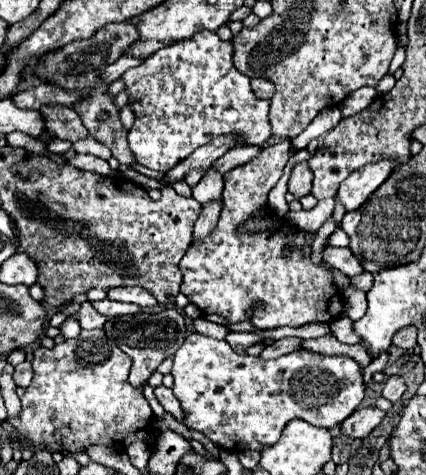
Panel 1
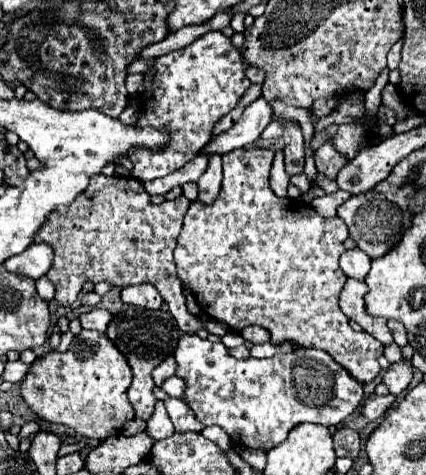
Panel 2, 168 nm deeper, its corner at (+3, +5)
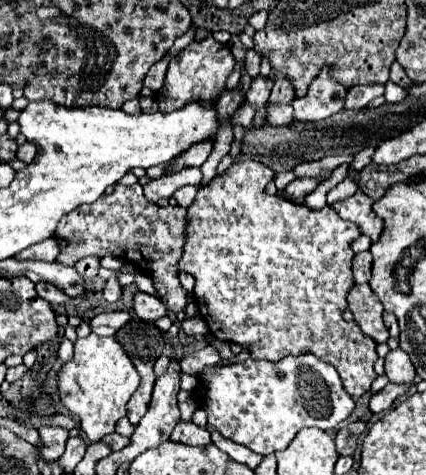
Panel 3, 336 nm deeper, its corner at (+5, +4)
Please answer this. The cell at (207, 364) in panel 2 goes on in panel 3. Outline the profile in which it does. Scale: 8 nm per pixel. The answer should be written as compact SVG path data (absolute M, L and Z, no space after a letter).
M309 352L301 356L285 356L279 362L249 358L239 364L215 364L205 368L201 374L197 374L197 380L199 386L195 392L197 396L201 396L199 406L207 412L209 426L213 426L225 438L243 444L261 456L287 448L301 428L309 428L309 426L317 426L321 430L335 428L345 418L349 418L349 414L355 408L355 402L345 392L337 370Z

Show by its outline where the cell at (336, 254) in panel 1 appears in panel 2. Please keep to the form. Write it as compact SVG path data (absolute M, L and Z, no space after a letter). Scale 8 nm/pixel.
M357 247L341 255L341 269L345 271L347 277L363 279L369 273L369 267L371 267L371 259Z

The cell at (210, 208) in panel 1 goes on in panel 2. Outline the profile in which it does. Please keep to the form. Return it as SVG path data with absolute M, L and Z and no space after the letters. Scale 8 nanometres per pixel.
M219 153L209 155L207 171L197 181L197 187L199 187L199 201L211 203L213 197L217 197L221 189L221 155Z

